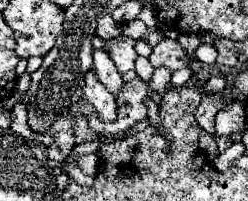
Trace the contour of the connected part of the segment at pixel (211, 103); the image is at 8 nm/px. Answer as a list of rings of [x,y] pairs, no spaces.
[[[205,94],[196,110],[196,122],[210,135],[214,135],[215,117],[226,105],[225,99],[220,94]]]

